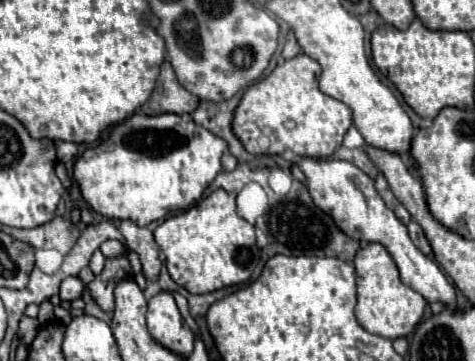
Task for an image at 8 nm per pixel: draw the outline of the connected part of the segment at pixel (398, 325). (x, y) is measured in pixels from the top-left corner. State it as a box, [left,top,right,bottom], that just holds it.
[355,244,425,338]

